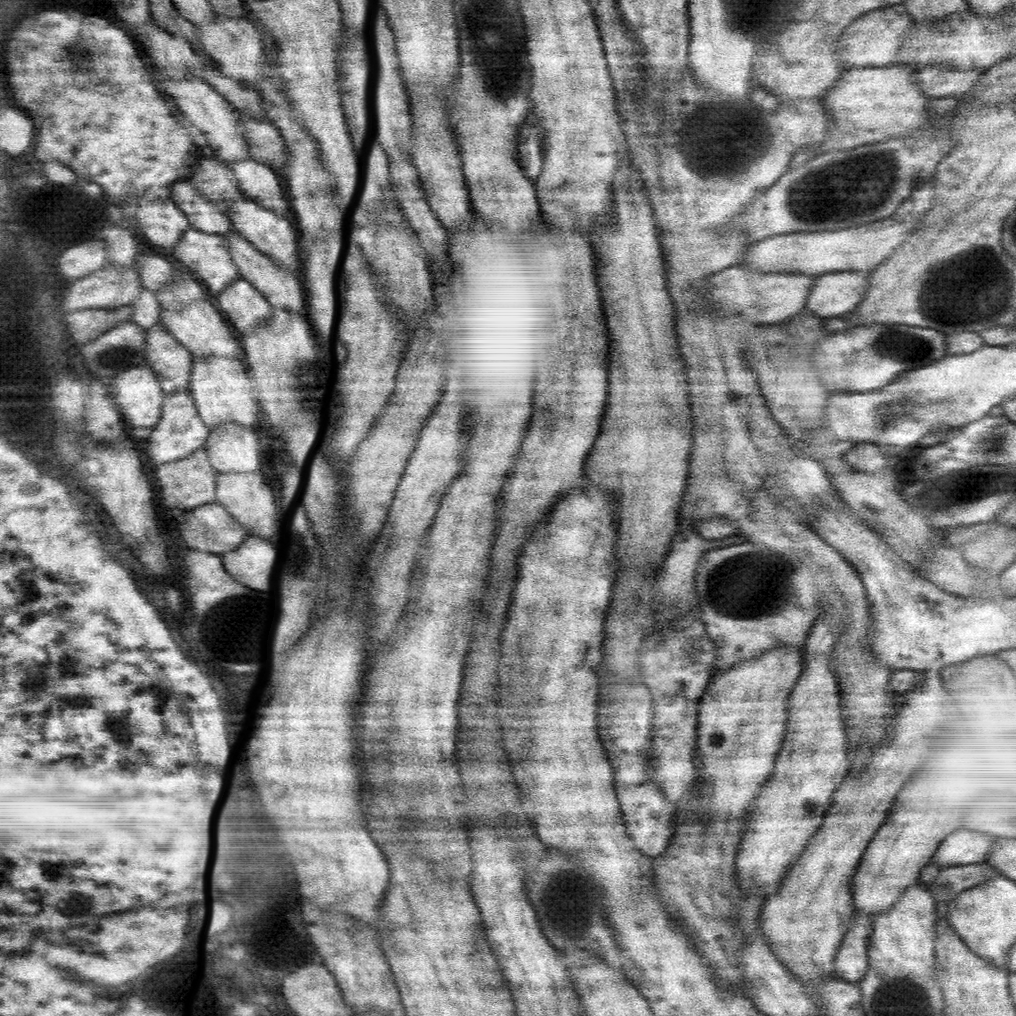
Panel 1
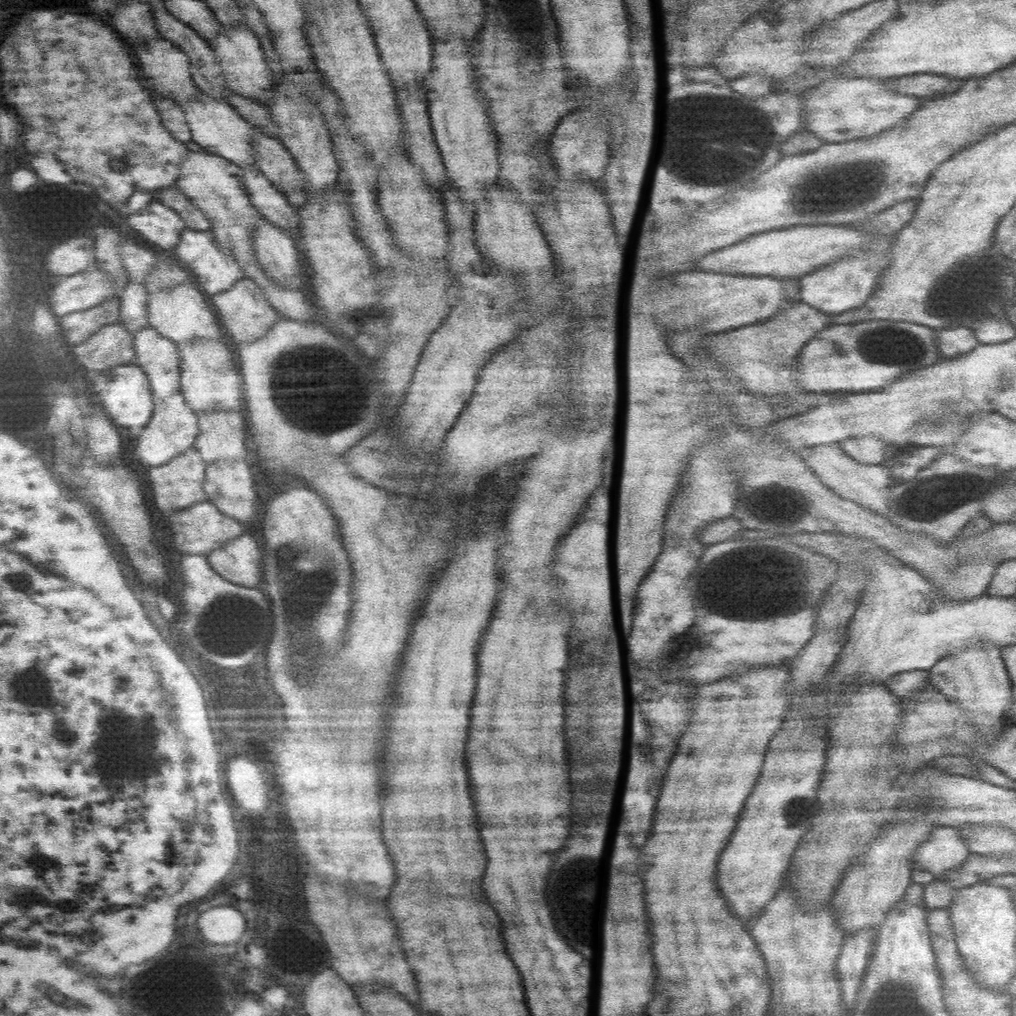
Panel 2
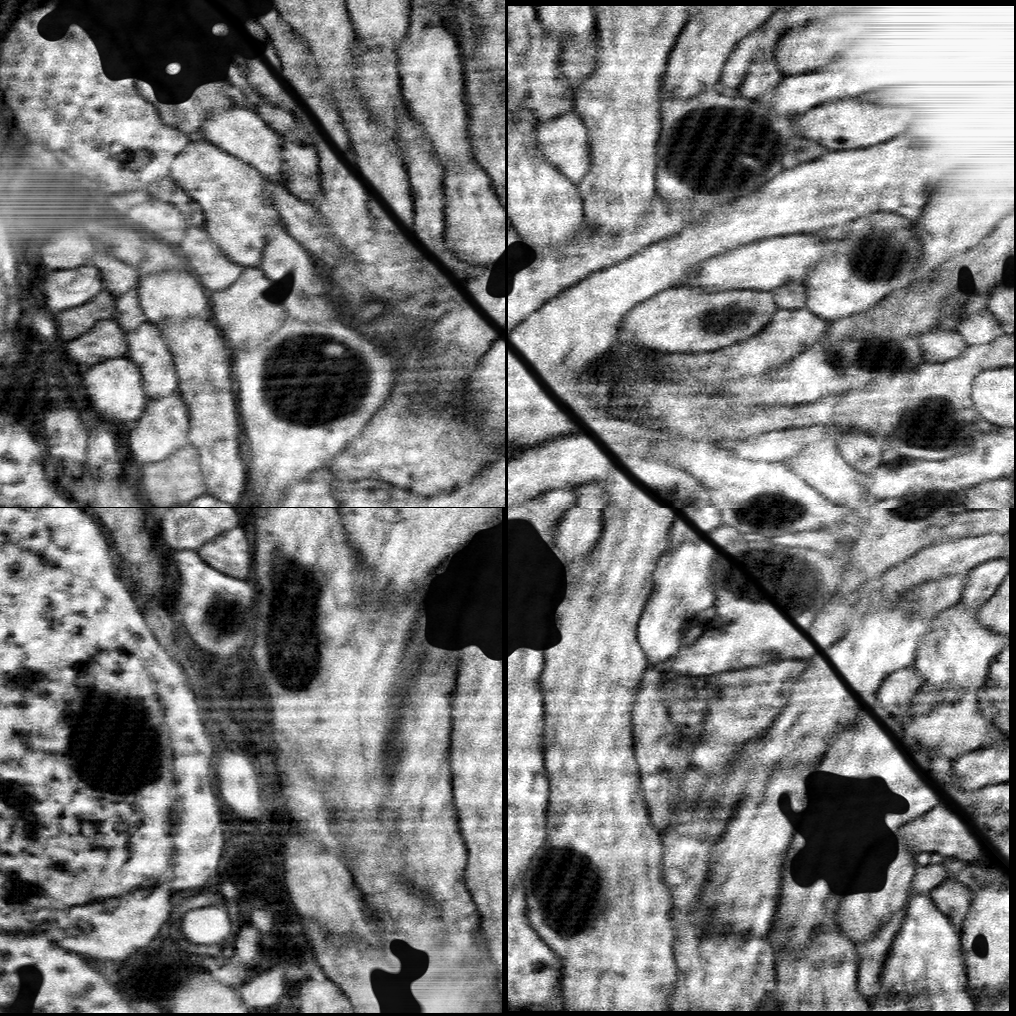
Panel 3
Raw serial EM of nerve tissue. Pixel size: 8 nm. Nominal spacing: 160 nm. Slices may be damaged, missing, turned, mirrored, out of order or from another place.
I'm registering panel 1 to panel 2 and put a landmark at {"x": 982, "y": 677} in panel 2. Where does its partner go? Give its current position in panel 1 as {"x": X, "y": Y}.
{"x": 985, "y": 677}

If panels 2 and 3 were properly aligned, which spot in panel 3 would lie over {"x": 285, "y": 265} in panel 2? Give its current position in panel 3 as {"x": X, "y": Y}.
{"x": 284, "y": 256}

